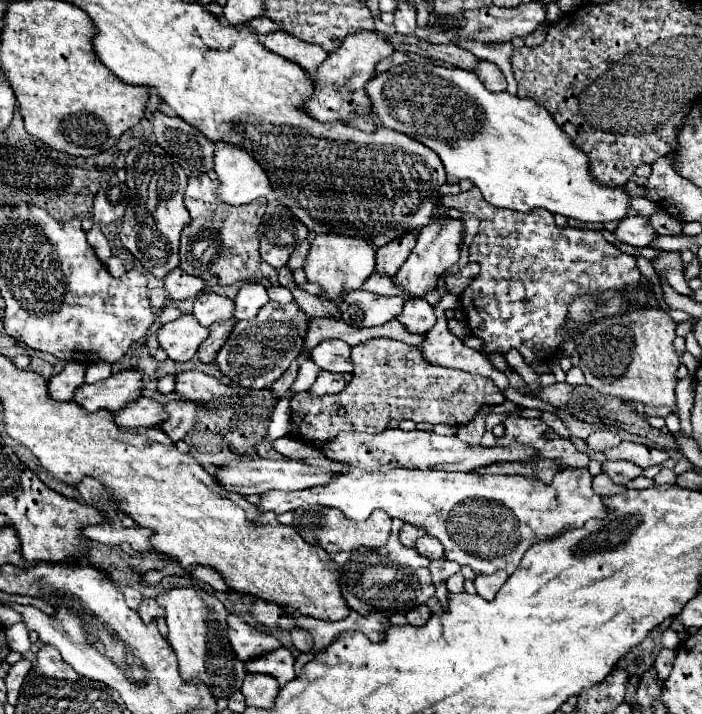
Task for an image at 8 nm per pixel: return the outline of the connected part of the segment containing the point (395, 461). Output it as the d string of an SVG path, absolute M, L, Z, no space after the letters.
M386 429L382 433L338 433L334 439L326 441L320 447L322 455L330 461L340 461L352 467L362 467L366 471L382 471L394 467L412 467L412 469L438 469L438 471L472 471L476 467L490 465L494 461L520 461L528 451L520 451L520 447L512 447L512 451L500 451L500 447L468 447L456 435L442 437L436 433L424 431L402 431L402 429Z

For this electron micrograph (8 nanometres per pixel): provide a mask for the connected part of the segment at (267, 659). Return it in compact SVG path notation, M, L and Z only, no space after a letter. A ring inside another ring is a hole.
M278 647L266 655L260 655L246 665L248 673L264 673L278 679L280 687L294 679L294 657L286 647Z

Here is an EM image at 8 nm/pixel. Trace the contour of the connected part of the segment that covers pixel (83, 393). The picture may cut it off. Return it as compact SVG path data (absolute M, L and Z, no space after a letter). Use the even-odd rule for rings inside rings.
M120 371L98 383L82 383L72 401L76 401L82 409L96 413L100 409L116 411L124 407L124 403L138 399L142 393L142 373L140 371Z

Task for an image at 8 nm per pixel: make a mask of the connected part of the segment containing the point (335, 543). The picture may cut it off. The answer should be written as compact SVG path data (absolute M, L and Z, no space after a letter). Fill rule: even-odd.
M302 507L300 511L294 511L292 525L310 545L318 545L324 551L328 551L330 555L334 555L340 551L352 551L356 547L376 549L376 547L384 545L390 537L390 523L392 523L392 519L388 515L384 515L384 511L374 511L368 521L352 523L352 521L344 519L344 515L340 515L340 511L332 511L328 507Z

